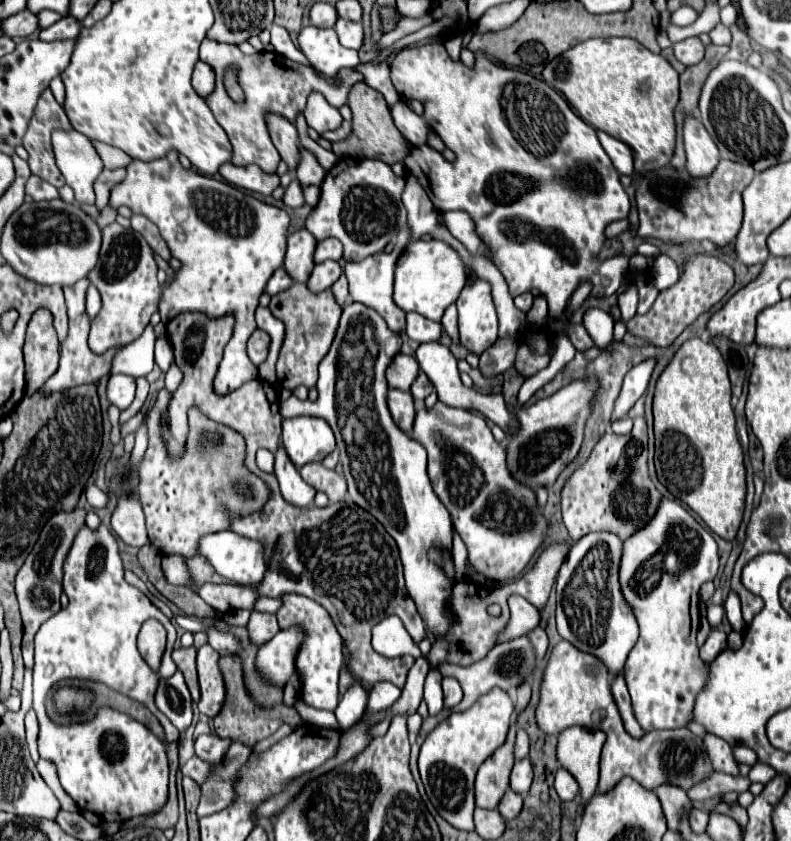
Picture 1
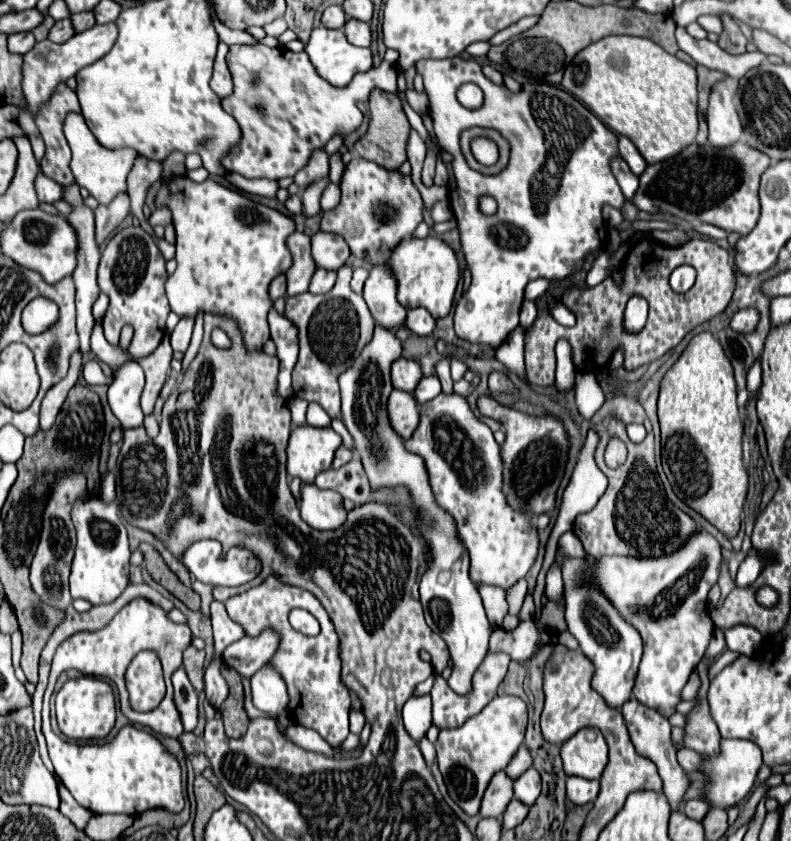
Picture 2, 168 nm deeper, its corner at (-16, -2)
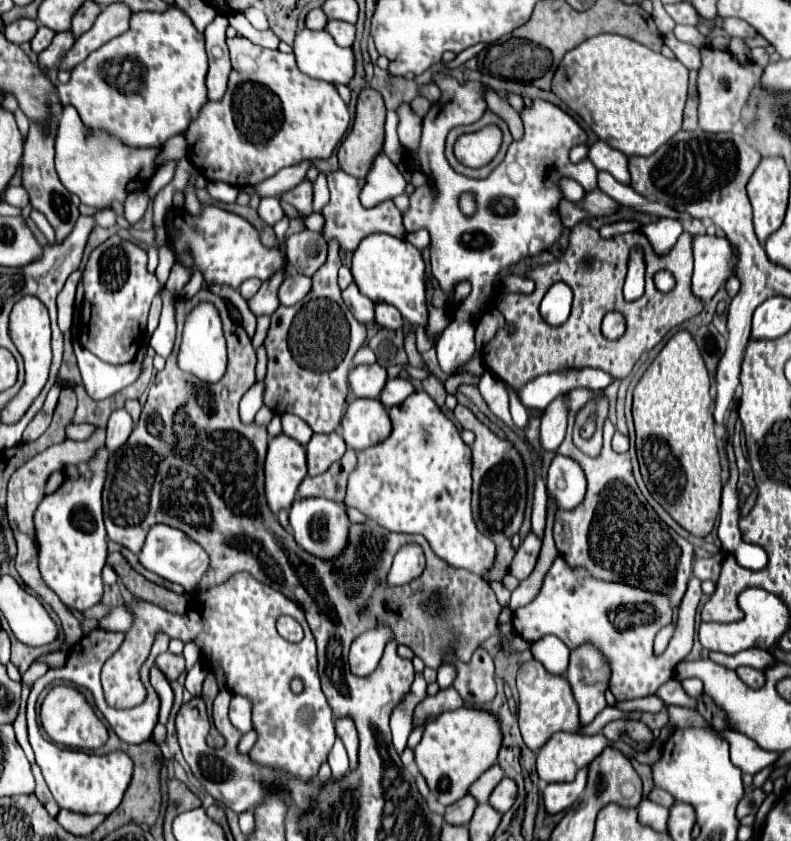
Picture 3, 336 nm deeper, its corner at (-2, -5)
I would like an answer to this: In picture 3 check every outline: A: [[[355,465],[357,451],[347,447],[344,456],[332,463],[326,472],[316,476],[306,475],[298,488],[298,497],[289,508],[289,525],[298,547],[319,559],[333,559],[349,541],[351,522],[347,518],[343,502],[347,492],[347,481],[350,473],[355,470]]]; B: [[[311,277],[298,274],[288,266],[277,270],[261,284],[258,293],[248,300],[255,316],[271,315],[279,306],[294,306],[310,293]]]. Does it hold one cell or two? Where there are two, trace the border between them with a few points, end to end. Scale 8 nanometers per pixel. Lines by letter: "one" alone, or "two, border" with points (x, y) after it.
A: two, border (298, 496), (320, 496), (342, 503)
B: two, border (288, 268), (285, 278), (278, 286), (277, 291), (278, 301), (281, 304)

